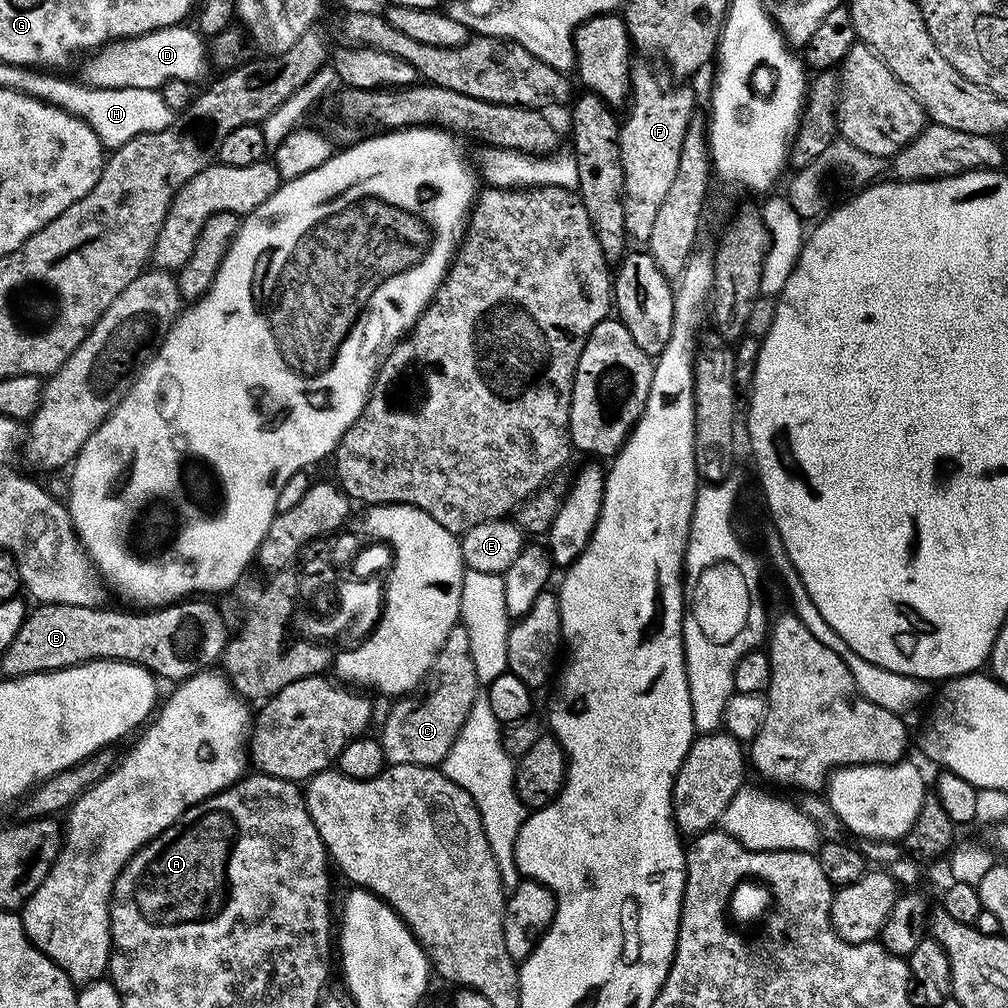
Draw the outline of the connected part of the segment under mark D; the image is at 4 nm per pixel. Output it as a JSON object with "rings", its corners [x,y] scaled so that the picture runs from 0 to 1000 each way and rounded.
{"rings":[[[174,24],[128,40],[112,40],[96,48],[79,67],[78,78],[91,87],[158,88],[167,78],[194,81],[207,66],[203,37],[193,27]]]}

